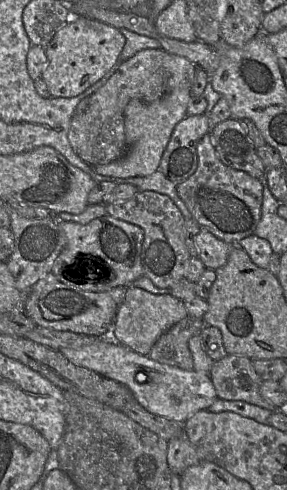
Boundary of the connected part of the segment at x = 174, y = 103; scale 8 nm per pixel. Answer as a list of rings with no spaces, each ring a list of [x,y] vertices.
[[[175,88],[172,89],[170,92],[166,93],[165,95],[163,95],[160,99],[154,101],[154,102],[144,102],[142,100],[139,99],[131,99],[128,104],[126,105],[126,108],[124,110],[124,120],[125,120],[125,135],[126,135],[126,145],[127,145],[127,150],[124,153],[124,155],[119,158],[116,161],[113,161],[109,164],[106,165],[92,165],[89,162],[86,162],[88,165],[90,165],[94,171],[100,175],[104,175],[104,176],[111,176],[111,177],[117,177],[117,178],[129,178],[129,177],[138,177],[138,176],[147,176],[150,175],[156,171],[158,171],[159,168],[159,164],[161,161],[161,157],[163,155],[163,152],[171,138],[172,132],[176,126],[176,124],[178,122],[180,122],[183,118],[185,118],[187,116],[187,106],[188,106],[188,102],[190,100],[191,97],[191,90],[190,88]]]

